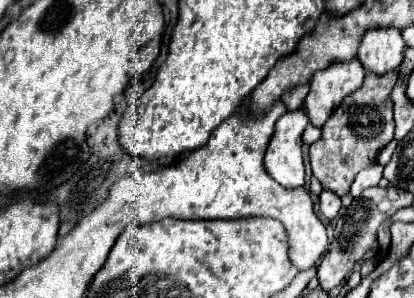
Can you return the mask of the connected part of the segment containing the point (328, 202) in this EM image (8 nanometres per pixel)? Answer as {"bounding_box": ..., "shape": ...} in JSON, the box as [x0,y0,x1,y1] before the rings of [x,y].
{"bounding_box":[320,190,340,220],"shape":[[[324,190],[322,194],[320,194],[320,212],[328,218],[328,220],[332,220],[332,218],[336,218],[338,214],[340,214],[340,196],[336,196],[334,192],[328,192],[328,190]]]}

